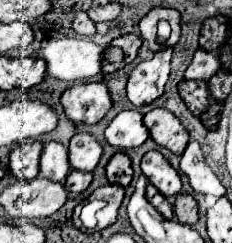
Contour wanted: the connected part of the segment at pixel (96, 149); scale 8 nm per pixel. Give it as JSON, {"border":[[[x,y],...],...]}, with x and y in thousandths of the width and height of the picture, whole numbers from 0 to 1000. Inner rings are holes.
{"border":[[[345,543],[302,576],[302,675],[319,700],[397,708],[440,642],[440,601],[405,551]]]}

